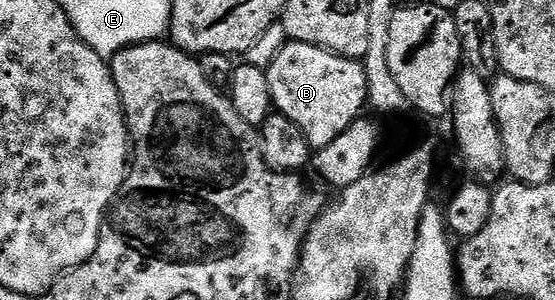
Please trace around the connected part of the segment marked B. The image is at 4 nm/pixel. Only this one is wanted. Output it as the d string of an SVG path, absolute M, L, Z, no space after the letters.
M287 41L265 68L269 102L276 114L298 127L310 148L331 145L356 119L362 118L367 105L367 75L364 62L333 55L327 49Z

